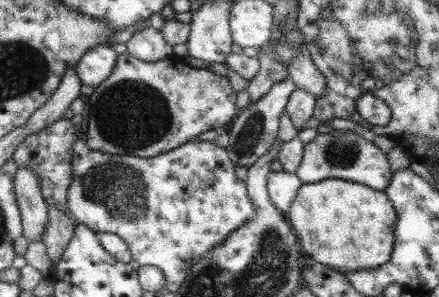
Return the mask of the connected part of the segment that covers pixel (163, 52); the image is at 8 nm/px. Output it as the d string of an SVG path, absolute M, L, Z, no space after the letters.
M151 27L133 33L126 42L126 47L127 53L145 62L155 62L173 55L172 47L165 43L162 34Z

